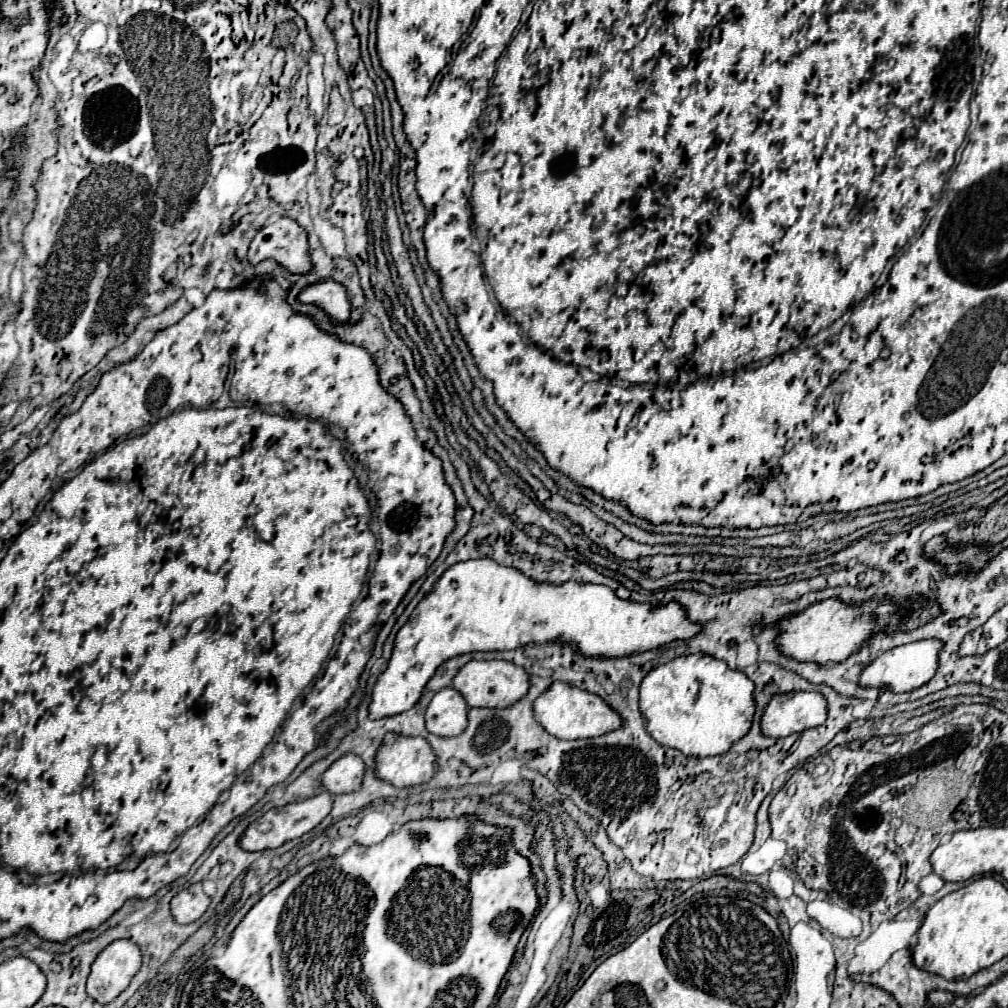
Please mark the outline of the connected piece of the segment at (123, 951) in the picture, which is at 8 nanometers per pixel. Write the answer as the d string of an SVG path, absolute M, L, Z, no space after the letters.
M128 939L112 941L90 967L86 979L86 993L98 1003L110 1003L118 997L138 973L142 965L142 955L138 945Z

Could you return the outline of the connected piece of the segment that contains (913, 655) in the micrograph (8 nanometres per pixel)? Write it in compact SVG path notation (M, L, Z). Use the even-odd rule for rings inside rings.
M926 639L926 641L916 641L916 643L908 643L908 645L900 645L890 651L884 651L872 663L860 667L856 683L860 687L882 687L896 693L908 693L912 689L918 689L934 677L938 669L940 647L942 643L938 639Z

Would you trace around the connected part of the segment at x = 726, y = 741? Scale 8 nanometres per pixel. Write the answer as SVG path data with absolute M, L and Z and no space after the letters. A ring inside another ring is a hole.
M708 653L682 655L656 669L652 669L640 683L640 713L646 719L648 733L666 747L680 749L684 755L708 757L720 755L732 747L734 741L742 739L750 729L750 719L754 715L752 699L754 683L742 673L728 667L726 661L716 659Z

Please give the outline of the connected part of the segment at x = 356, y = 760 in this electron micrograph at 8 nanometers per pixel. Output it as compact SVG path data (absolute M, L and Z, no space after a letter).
M346 753L340 759L336 759L322 775L320 783L326 791L338 795L338 793L350 793L360 789L364 773L364 763L358 755Z

